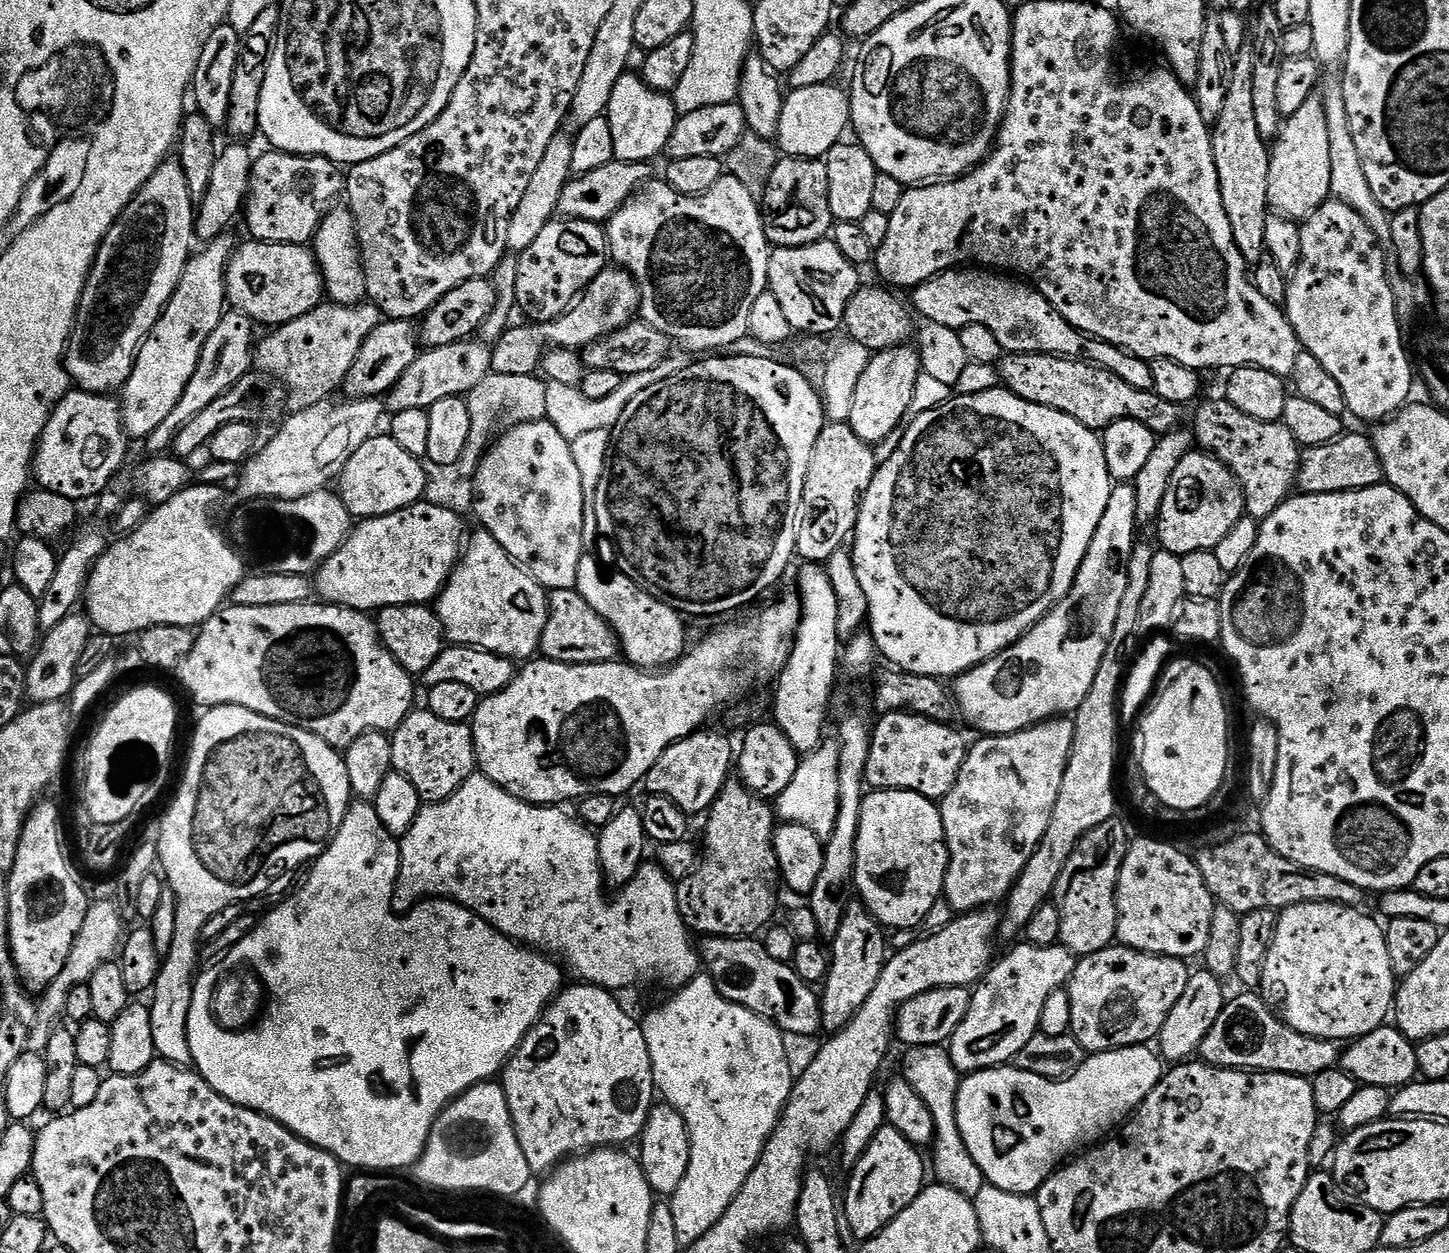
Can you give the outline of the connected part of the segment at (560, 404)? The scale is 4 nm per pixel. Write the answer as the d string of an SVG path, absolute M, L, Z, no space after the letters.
M673 354L652 370L623 377L618 390L614 390L614 394L608 395L607 398L586 398L586 394L577 386L566 386L562 382L548 380L544 388L543 415L554 426L558 426L562 438L570 441L577 440L580 435L587 434L590 430L611 430L615 428L618 418L622 418L622 410L626 410L626 406L630 406L630 402L634 402L634 398L638 398L638 394L642 390L646 390L646 386L654 386L654 382L662 382L674 374L686 370L694 363L691 355L680 355L684 356Z

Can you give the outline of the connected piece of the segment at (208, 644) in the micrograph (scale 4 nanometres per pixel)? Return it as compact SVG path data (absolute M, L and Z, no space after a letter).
M309 602L307 604L291 604L290 606L238 606L232 604L215 612L213 616L199 625L196 632L194 650L182 662L178 669L178 677L184 683L184 688L201 704L201 709L207 710L233 704L243 706L246 710L254 710L254 714L262 714L266 718L281 720L287 724L296 724L302 730L322 738L331 748L343 750L367 732L386 732L391 733L408 717L409 712L413 711L416 700L416 684L413 673L405 670L403 666L386 650L386 646L380 641L380 635L376 629L375 619L367 612L356 612L353 608L342 608L339 604L329 604L327 602Z

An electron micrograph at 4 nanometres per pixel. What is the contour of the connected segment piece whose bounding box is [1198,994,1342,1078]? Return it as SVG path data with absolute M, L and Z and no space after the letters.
M1244 994L1237 1000L1229 999L1218 1022L1206 1034L1198 1056L1203 1063L1216 1068L1239 1068L1245 1072L1281 1072L1291 1076L1309 1078L1322 1074L1322 1070L1337 1067L1342 1048L1335 1040L1323 1040L1298 1034L1278 1019L1275 1012L1256 994Z

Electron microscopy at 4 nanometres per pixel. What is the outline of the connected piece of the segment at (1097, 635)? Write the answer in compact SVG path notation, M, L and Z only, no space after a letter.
M1117 483L1110 494L1110 502L1106 502L1102 522L1098 522L1098 530L1094 530L1094 538L1086 550L1086 558L1082 558L1082 566L1074 578L1072 589L1021 640L1014 642L994 658L955 677L954 695L961 721L964 719L970 727L977 728L984 736L1009 736L1024 728L1033 728L1043 720L1064 718L1076 713L1082 702L1086 702L1090 686L1094 686L1098 666L1102 666L1102 654L1106 654L1110 634L1114 634L1114 622L1126 594L1130 554L1138 539L1136 531L1138 525L1132 484Z

